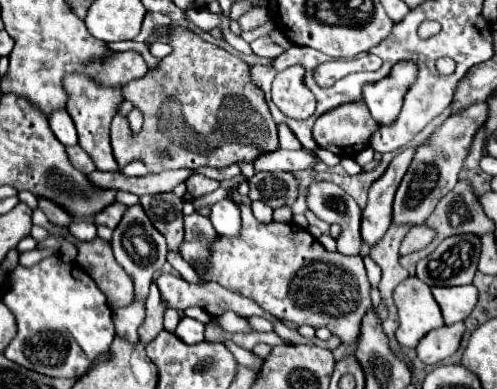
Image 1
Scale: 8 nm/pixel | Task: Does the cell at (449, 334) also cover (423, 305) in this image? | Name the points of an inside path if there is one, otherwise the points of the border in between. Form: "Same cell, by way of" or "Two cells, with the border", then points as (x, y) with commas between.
Two cells, with the border (415, 348), (424, 335), (444, 325)

